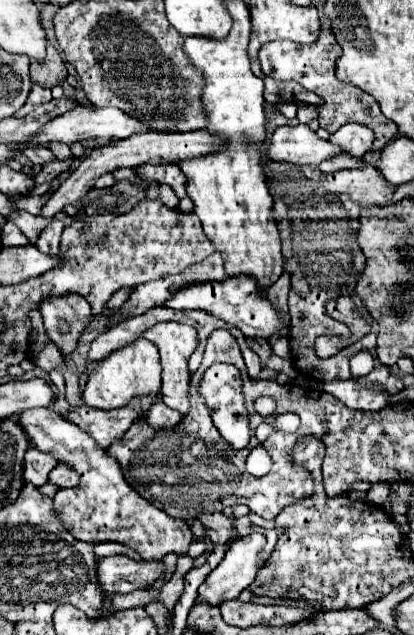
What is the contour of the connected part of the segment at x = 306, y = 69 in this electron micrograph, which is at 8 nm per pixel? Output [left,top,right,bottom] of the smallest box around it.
[258,25,398,151]

